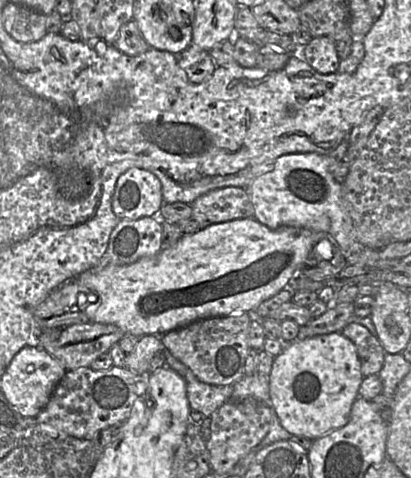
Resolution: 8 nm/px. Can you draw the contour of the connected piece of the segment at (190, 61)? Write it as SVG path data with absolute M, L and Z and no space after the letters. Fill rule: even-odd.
M192 45L178 55L178 65L185 71L188 80L194 84L208 80L217 67L209 51Z

